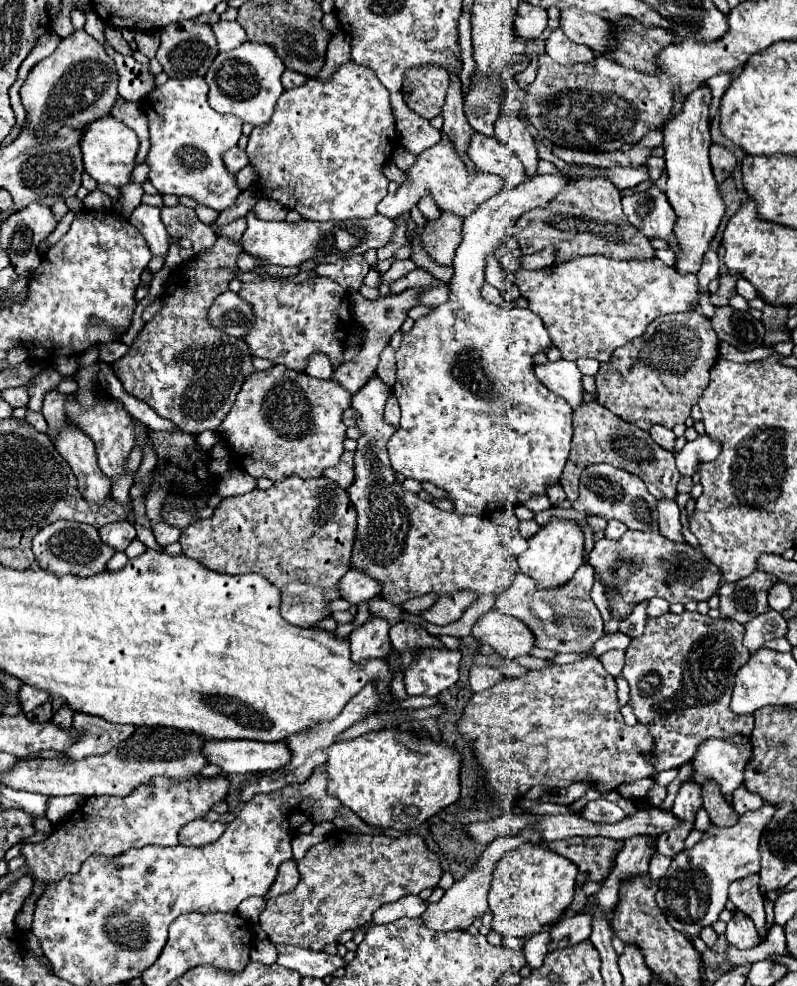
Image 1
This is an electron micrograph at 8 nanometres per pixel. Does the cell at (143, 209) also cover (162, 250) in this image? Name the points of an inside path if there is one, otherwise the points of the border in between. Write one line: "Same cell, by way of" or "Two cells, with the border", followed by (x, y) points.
Same cell, by way of (158, 246)

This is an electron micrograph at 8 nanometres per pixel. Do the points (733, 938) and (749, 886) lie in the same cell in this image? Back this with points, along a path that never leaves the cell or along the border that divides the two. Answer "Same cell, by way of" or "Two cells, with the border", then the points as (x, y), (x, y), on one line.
Two cells, with the border (736, 911), (739, 911), (741, 915), (745, 915), (747, 919), (750, 919), (753, 922), (753, 927), (756, 927), (756, 932), (763, 939)

